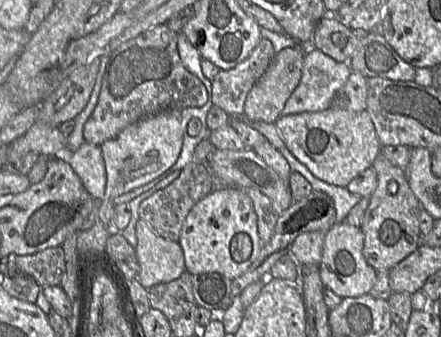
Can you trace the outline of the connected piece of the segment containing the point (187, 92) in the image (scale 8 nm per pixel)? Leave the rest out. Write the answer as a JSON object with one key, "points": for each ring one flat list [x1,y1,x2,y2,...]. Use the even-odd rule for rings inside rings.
{"points":[[166,24,157,25,142,32,141,34,134,37,133,39,125,42,109,55,109,58,106,64,105,73,102,79,102,85,101,85,97,104,91,116,89,117,89,119,86,121,84,125,84,129,83,129,84,142,100,146,105,141,115,138,126,127,142,119,145,119,147,117,156,115,164,111,170,111,170,110,181,111,182,109,187,107,200,108,206,104,208,100,208,91,204,86,204,84,201,82,201,80,197,76,189,72,183,65,177,49,177,36,178,34,170,30]]}

